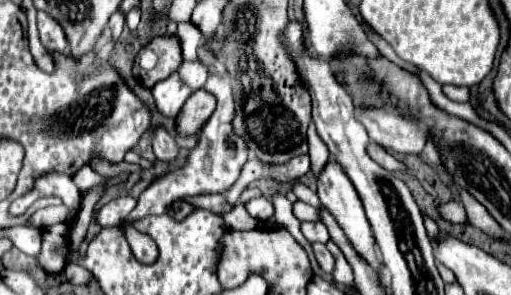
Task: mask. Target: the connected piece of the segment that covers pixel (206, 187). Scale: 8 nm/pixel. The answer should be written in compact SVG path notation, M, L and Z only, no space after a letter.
M212 75L206 81L206 91L210 91L216 97L216 111L212 113L212 117L208 119L208 123L202 127L200 131L200 143L198 147L192 149L188 163L180 169L180 171L172 171L164 177L160 177L158 181L154 181L138 199L138 205L134 207L134 211L128 215L128 219L124 221L124 235L136 255L138 261L142 263L154 263L158 257L158 249L156 245L148 245L148 237L142 235L140 231L136 231L132 227L132 223L148 217L148 215L156 215L156 213L166 213L166 207L170 207L176 199L182 199L186 195L200 195L200 193L224 193L228 187L232 187L232 183L238 179L244 163L246 163L246 145L244 139L240 139L234 129L232 129L232 119L234 119L234 99L232 99L232 89L230 85L220 77L220 75Z

